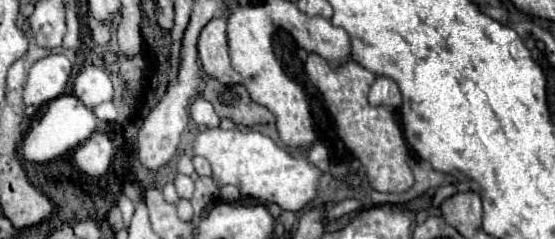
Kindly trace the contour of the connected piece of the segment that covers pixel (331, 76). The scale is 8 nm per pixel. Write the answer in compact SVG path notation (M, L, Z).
M310 54L306 60L306 74L310 82L322 92L328 112L336 122L338 136L346 144L346 148L362 162L370 188L388 194L400 194L412 188L414 174L406 162L408 148L402 136L400 126L394 120L394 114L384 106L372 106L368 102L368 92L376 74L366 70L356 62L348 62L342 68L334 70L326 60L318 54Z

